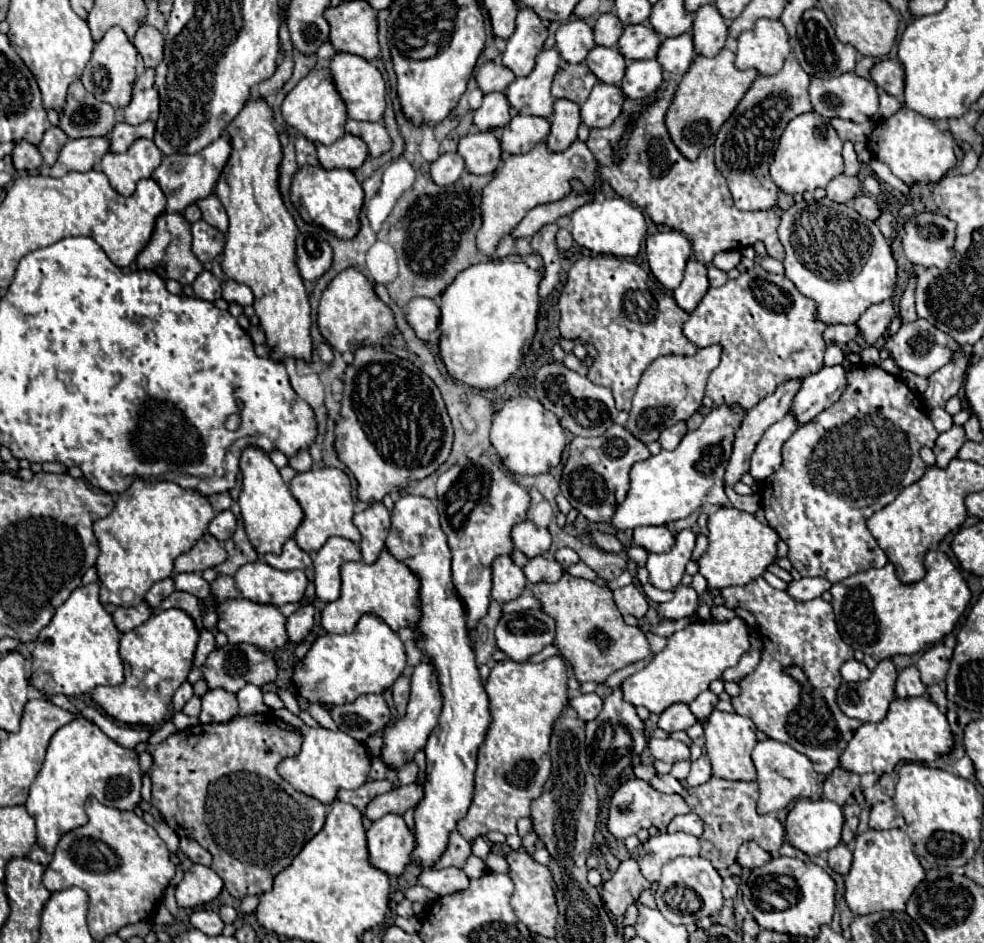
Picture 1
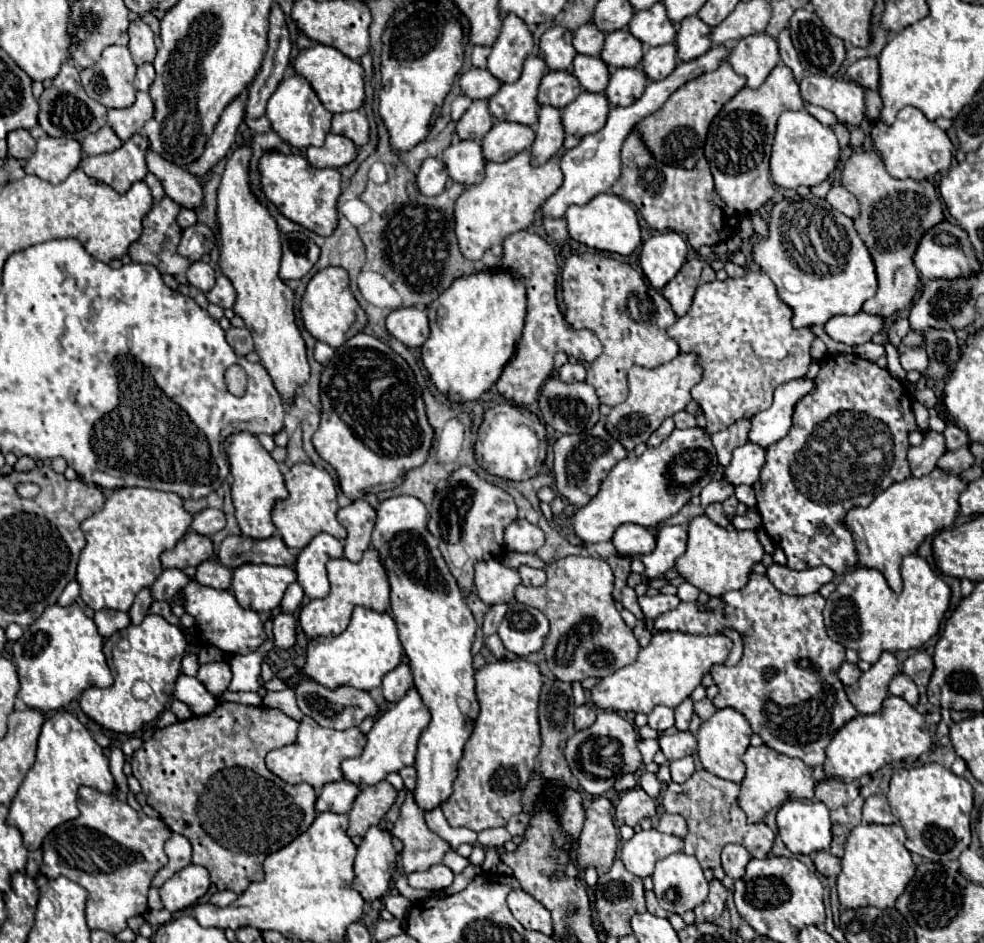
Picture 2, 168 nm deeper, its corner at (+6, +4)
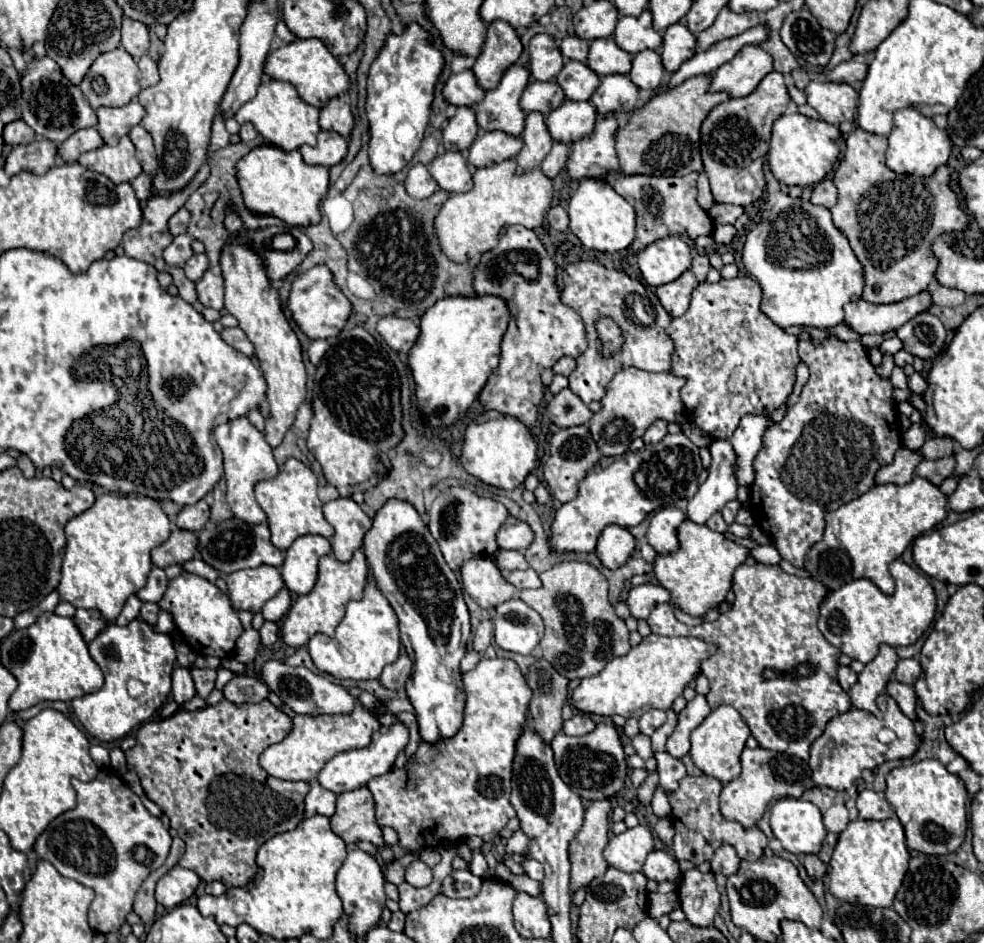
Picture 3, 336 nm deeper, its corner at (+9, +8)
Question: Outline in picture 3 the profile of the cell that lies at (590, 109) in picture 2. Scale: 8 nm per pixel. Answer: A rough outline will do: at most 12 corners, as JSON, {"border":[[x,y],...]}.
{"border":[[563,101],[547,115],[555,141],[573,143],[597,121],[591,101]]}

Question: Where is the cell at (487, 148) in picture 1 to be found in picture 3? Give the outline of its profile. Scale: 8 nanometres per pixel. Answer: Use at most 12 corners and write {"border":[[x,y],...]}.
{"border":[[461,151],[435,157],[429,171],[439,187],[463,193],[473,173]]}

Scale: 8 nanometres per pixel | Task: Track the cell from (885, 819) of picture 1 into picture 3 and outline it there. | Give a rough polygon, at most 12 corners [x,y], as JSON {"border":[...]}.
{"border":[[865,789],[857,796],[859,817],[884,821],[893,817],[885,793]]}

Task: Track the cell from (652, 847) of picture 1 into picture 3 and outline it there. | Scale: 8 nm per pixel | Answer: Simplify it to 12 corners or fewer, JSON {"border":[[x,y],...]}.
{"border":[[651,829],[615,835],[603,855],[611,867],[635,873],[657,849]]}

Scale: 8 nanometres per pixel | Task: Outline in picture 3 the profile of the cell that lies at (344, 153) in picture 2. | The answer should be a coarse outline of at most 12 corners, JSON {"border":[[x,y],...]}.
{"border":[[321,131],[315,147],[299,151],[309,165],[333,167],[347,153],[347,139]]}

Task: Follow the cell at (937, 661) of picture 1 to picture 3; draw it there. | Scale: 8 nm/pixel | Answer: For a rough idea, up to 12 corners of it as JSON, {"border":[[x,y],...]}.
{"border":[[915,657],[899,659],[895,679],[913,685],[921,673]]}

